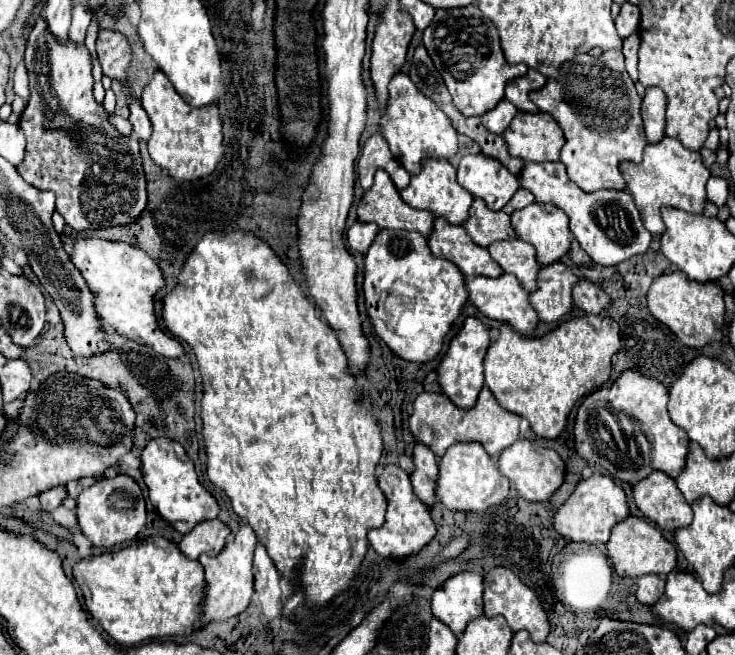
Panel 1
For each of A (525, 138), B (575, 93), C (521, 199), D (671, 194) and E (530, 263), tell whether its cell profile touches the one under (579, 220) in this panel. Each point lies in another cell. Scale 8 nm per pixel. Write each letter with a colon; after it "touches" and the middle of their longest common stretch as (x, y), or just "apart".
A: touches (542, 161)
B: touches (580, 187)
C: touches (529, 191)
D: touches (639, 213)
E: apart

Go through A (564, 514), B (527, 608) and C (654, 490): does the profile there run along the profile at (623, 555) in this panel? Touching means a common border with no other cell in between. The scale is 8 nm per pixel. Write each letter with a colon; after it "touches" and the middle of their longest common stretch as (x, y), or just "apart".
A: touches (614, 526)
B: apart
C: touches (653, 523)

